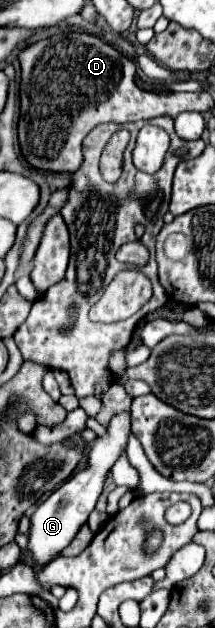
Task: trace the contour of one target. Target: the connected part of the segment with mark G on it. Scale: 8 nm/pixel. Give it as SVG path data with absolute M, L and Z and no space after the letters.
M121 411L117 415L111 417L111 421L105 425L105 435L97 435L95 441L89 447L87 453L87 467L77 471L71 479L67 479L59 489L55 489L31 515L31 525L29 525L29 533L27 533L27 549L21 551L21 557L17 563L27 563L25 553L31 555L33 563L37 563L39 567L49 565L53 559L57 559L61 555L61 551L75 539L77 531L87 523L89 513L95 509L95 503L103 491L103 483L111 471L111 467L115 465L115 461L121 457L121 453L127 447L127 439L131 433L131 425L127 425L127 417L129 411Z

